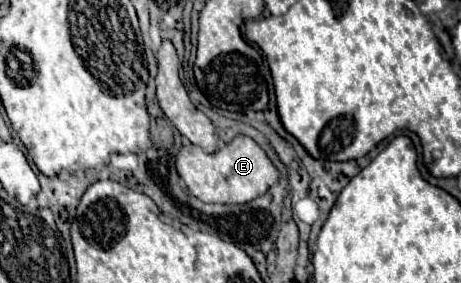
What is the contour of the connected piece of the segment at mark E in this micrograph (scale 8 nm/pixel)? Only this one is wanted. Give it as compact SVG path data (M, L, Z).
M236 136L230 144L222 144L216 154L206 154L202 148L184 144L178 158L176 170L186 182L192 196L202 202L214 204L246 204L262 196L268 188L276 186L280 180L278 168L272 164L268 154L248 136Z

